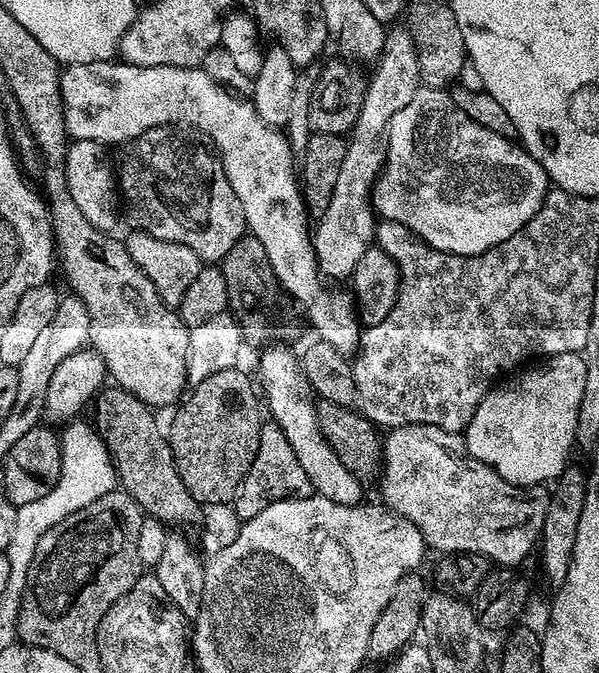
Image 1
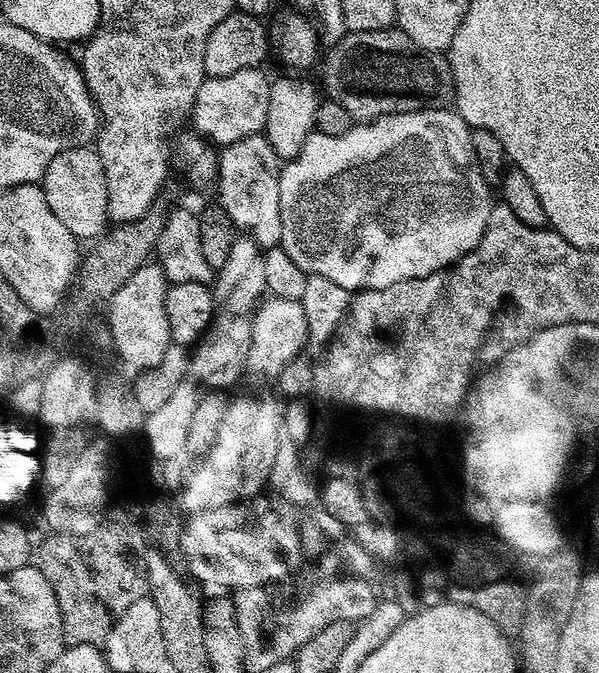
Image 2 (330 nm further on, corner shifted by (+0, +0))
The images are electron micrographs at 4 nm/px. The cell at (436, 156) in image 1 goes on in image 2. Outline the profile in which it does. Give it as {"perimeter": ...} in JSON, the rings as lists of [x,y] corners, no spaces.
{"perimeter":[[[451,107],[427,108],[417,112],[399,112],[393,116],[379,116],[377,120],[371,122],[357,123],[350,130],[346,130],[346,134],[337,136],[314,131],[307,138],[301,153],[295,159],[287,161],[280,170],[278,198],[282,214],[282,238],[279,247],[284,248],[291,261],[296,263],[304,273],[330,278],[330,282],[351,292],[362,292],[365,288],[385,288],[394,286],[394,282],[406,282],[429,276],[435,272],[441,272],[444,268],[451,268],[463,256],[470,254],[470,250],[478,246],[486,230],[486,222],[490,222],[494,192],[486,182],[486,178],[482,178],[482,170],[474,154],[472,129],[468,127],[468,121],[459,111],[452,111]]]}

